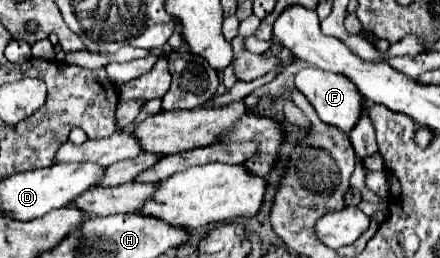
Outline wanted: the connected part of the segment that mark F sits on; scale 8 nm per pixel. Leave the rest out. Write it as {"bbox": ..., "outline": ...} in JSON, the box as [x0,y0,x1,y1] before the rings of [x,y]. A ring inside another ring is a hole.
{"bbox":[295,66,363,132],"outline":[[[305,66],[295,76],[295,88],[313,104],[313,108],[317,110],[317,114],[323,122],[333,124],[333,126],[341,128],[343,132],[351,132],[351,128],[355,126],[355,122],[361,114],[361,100],[363,98],[347,76],[325,72],[321,68],[313,68],[313,66]]]}

